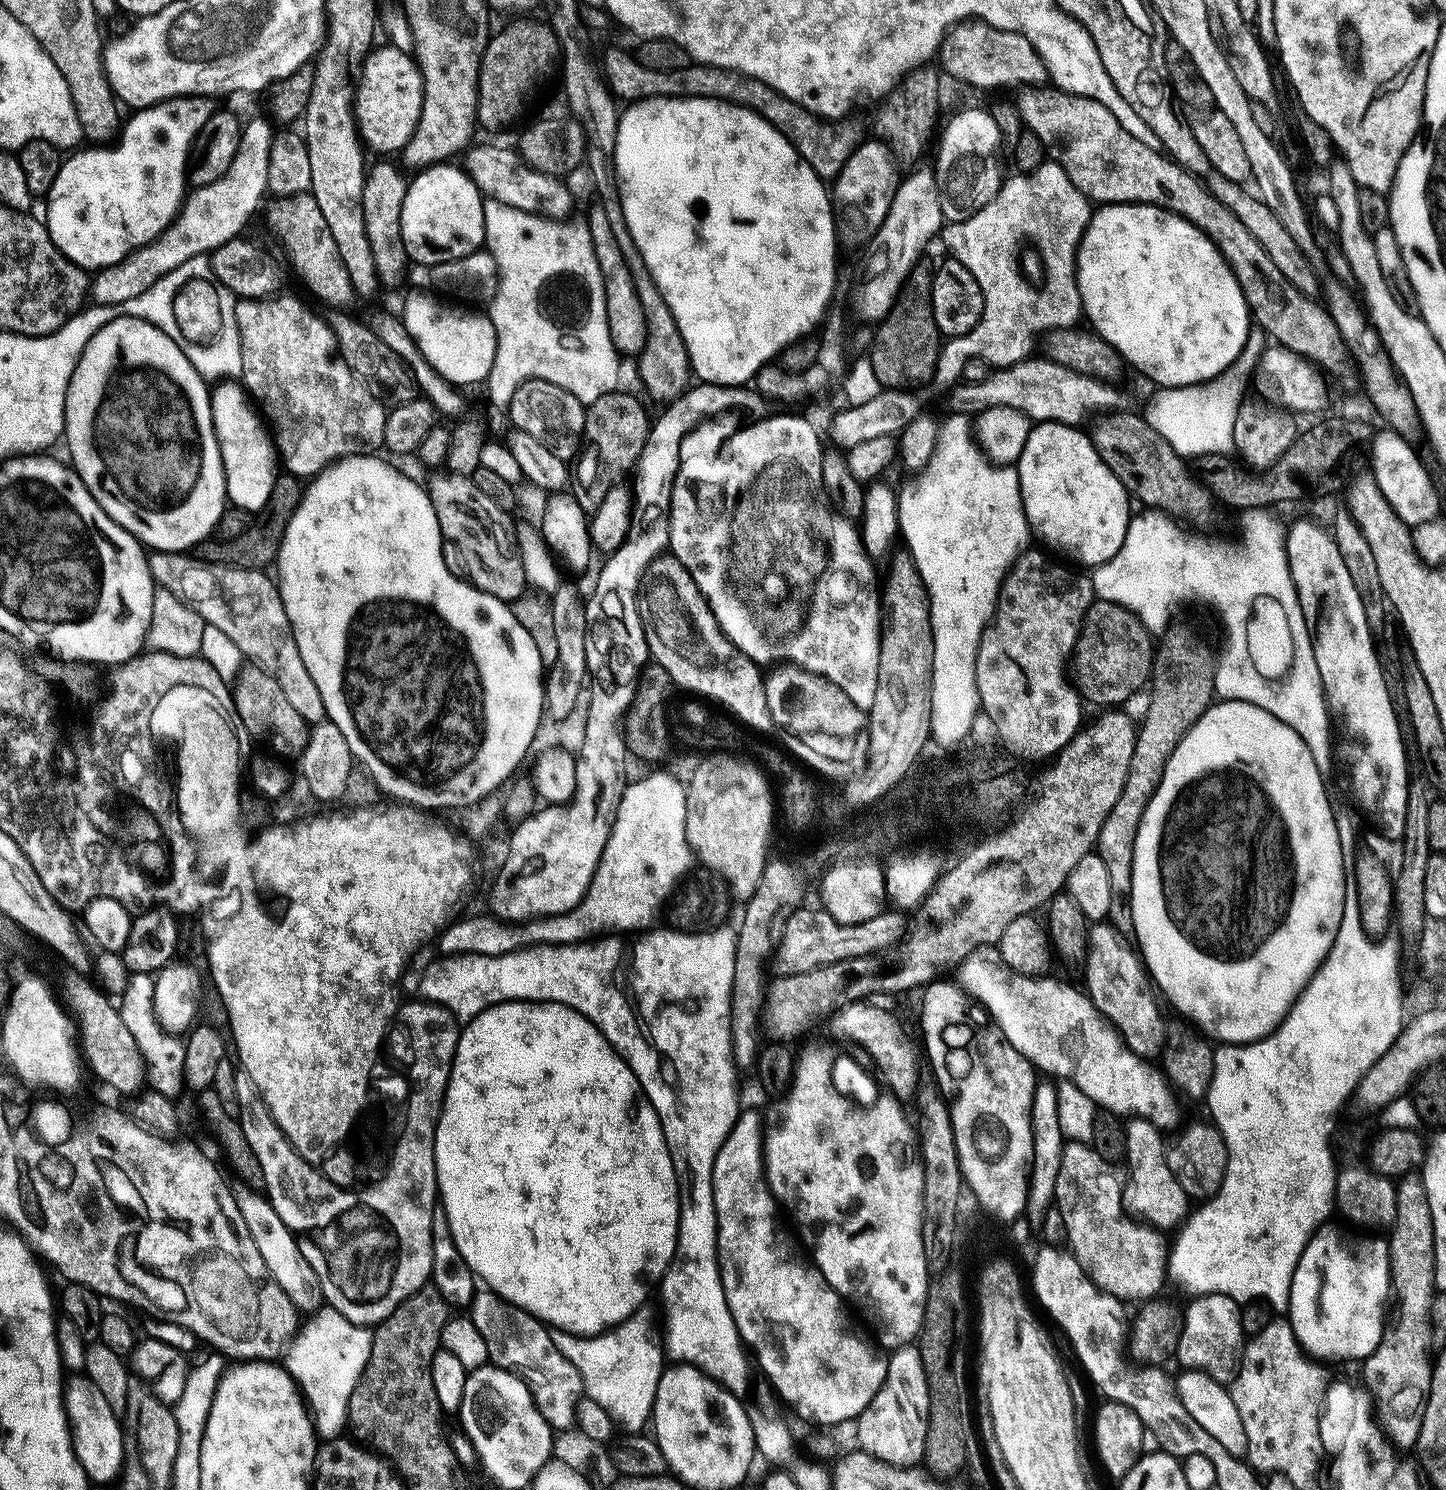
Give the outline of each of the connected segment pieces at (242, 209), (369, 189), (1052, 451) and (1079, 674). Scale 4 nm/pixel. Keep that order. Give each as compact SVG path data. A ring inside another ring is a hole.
M261 116L243 121L238 154L234 154L230 170L226 170L226 174L222 174L218 182L210 182L187 193L184 203L180 205L180 211L170 225L174 251L188 252L184 254L210 254L218 246L237 239L248 219L259 210L260 203L262 208L264 196L268 192L267 170L271 142L274 139L274 124L271 119Z
M376 164L367 169L362 190L362 218L369 250L374 254L374 266L381 285L396 284L404 276L404 267L410 264L402 238L402 206L406 202L409 181L392 164Z
M1037 423L1030 438L1026 438L1026 446L1015 469L1020 475L1020 497L1024 513L1035 535L1037 532L1046 540L1049 549L1068 551L1082 563L1088 564L1087 566L1095 566L1106 563L1110 558L1114 558L1114 554L1118 554L1128 529L1130 497L1122 482L1118 482L1106 462L1102 462L1091 435L1087 431L1080 431L1084 430L1070 424Z
M1093 599L1086 610L1080 627L1080 637L1076 639L1074 653L1074 682L1082 693L1083 699L1100 706L1124 706L1124 703L1149 683L1152 674L1152 657L1154 655L1154 636L1137 616L1130 610L1118 606L1109 600Z

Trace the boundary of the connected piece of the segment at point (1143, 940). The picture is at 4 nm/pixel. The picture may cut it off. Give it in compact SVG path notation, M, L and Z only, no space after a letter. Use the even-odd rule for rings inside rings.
M1225 700L1213 703L1197 718L1187 734L1164 763L1164 773L1150 798L1149 806L1176 808L1176 844L1156 844L1156 872L1132 872L1132 917L1134 940L1138 945L1142 963L1155 987L1168 995L1168 1000L1181 1012L1183 1019L1194 1022L1195 1027L1207 1037L1220 1032L1220 1024L1228 1028L1227 1043L1241 1044L1242 1018L1266 1018L1271 1022L1283 1020L1303 988L1319 970L1328 951L1332 949L1338 926L1344 913L1346 898L1346 854L1338 838L1338 826L1332 813L1326 782L1318 774L1318 766L1302 738L1293 728L1286 726L1278 716L1271 716L1253 704L1241 700Z

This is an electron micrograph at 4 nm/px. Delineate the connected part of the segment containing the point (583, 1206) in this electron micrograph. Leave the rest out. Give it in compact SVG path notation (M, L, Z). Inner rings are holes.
M511 1000L490 1006L482 1014L467 1021L460 1028L460 1037L456 1053L452 1059L452 1073L448 1079L448 1089L444 1095L444 1107L440 1109L440 1121L436 1127L436 1187L438 1189L439 1203L444 1205L446 1218L450 1222L452 1237L456 1243L456 1249L466 1258L470 1270L481 1281L484 1280L489 1289L501 1296L504 1300L509 1300L512 1304L517 1304L519 1308L524 1308L531 1314L543 1320L545 1324L552 1328L560 1328L563 1332L575 1332L580 1336L593 1336L598 1332L605 1331L609 1326L621 1324L633 1312L639 1310L645 1303L648 1291L655 1289L661 1283L662 1277L668 1271L668 1265L672 1263L672 1257L677 1255L676 1235L680 1232L680 1187L676 1185L676 1171L672 1165L672 1155L666 1146L664 1131L660 1125L660 1119L649 1100L644 1097L644 1092L640 1089L640 1083L636 1075L630 1070L630 1066L615 1052L610 1046L608 1039L603 1036L598 1026L590 1022L578 1010L574 1010L565 1004L559 1004L553 1000Z

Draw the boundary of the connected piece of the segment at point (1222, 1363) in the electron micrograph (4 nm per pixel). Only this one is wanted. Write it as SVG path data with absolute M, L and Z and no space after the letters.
M1217 1292L1197 1295L1182 1312L1180 1337L1176 1343L1175 1359L1180 1360L1180 1368L1201 1372L1218 1383L1227 1385L1236 1375L1242 1345L1246 1337L1240 1325L1241 1305Z

